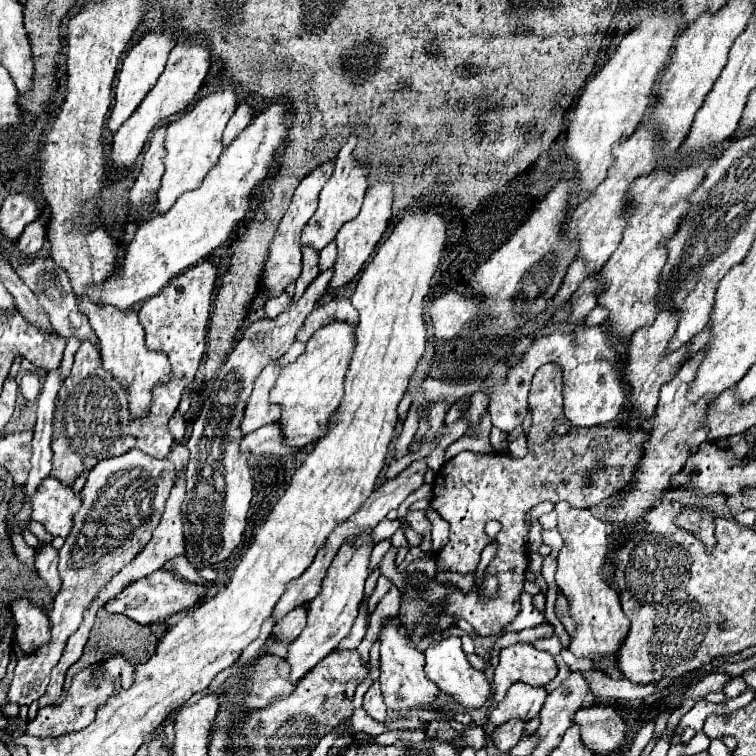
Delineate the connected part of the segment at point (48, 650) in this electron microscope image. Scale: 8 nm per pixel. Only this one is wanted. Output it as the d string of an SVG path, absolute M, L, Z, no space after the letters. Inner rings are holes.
M132 449L120 457L112 457L112 459L104 459L102 463L98 463L86 479L86 485L82 489L82 505L74 515L72 521L72 531L66 537L64 547L60 549L60 563L58 563L58 573L62 579L62 587L60 593L54 599L54 609L50 613L50 631L52 631L52 639L48 645L42 645L34 655L30 657L20 657L18 665L14 669L14 677L12 683L8 687L8 701L10 703L18 703L18 705L30 705L32 701L38 701L44 691L46 685L50 681L50 671L52 667L58 663L64 645L68 641L68 637L80 627L82 619L84 619L84 611L90 607L92 599L96 599L96 595L104 589L104 583L108 583L108 579L112 579L112 575L116 575L124 565L128 565L142 549L144 545L150 541L150 531L158 525L158 519L162 517L162 509L156 513L140 513L136 519L140 523L132 525L132 505L140 505L140 507L162 507L168 499L168 491L172 489L174 483L174 463L170 459L154 459L146 453L142 453L140 449Z

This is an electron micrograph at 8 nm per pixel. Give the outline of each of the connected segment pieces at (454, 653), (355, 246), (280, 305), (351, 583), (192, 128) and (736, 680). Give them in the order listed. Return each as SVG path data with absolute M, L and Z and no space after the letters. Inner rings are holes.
M446 637L442 641L434 641L426 651L424 651L424 657L426 657L426 675L438 685L438 689L446 695L452 695L458 703L462 703L462 707L468 707L468 709L474 709L474 707L482 707L492 689L490 689L490 683L488 679L484 677L482 671L476 671L468 659L466 659L466 653L462 651L460 647L460 637Z
M374 181L364 195L364 203L362 203L362 209L360 209L358 217L344 223L344 227L338 231L338 235L336 235L338 259L336 259L336 265L334 265L334 277L332 277L330 289L338 289L338 287L350 283L352 277L362 269L362 265L372 255L376 243L382 239L382 235L388 227L388 221L392 217L392 199L394 199L392 191L394 191L392 181Z
M284 291L282 295L278 295L278 297L270 297L268 301L266 301L266 305L264 305L264 309L266 309L266 317L276 317L276 315L280 315L282 311L288 311L288 307L294 307L294 299Z
M362 531L360 535L354 537L352 543L344 543L340 551L336 553L332 565L326 571L326 579L322 581L322 589L316 599L312 599L310 609L308 609L308 623L300 637L290 645L288 649L288 663L292 667L290 679L298 681L302 679L314 665L318 665L328 653L332 653L338 643L350 633L352 623L358 615L358 603L362 601L364 595L364 581L370 573L370 553L374 549L372 535Z
M224 87L208 97L202 97L194 105L188 105L180 115L176 115L176 119L170 121L166 131L166 151L168 151L164 157L166 171L162 175L162 185L158 191L160 213L166 213L184 191L200 187L208 171L218 163L220 153L224 149L222 131L228 119L234 115L236 105L238 105L236 87Z
M736 675L736 677L728 679L728 683L724 685L724 695L726 697L736 697L736 695L740 695L746 689L748 689L748 685L744 683L744 679L740 675Z

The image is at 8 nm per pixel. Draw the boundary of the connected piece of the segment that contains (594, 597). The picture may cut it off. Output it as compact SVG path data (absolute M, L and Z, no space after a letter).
M556 503L554 509L558 511L558 531L564 539L564 547L558 555L556 583L570 603L572 619L580 625L578 633L572 637L570 651L578 657L588 657L592 661L598 657L598 653L614 657L620 649L620 641L630 629L630 623L620 607L618 593L602 575L602 565L606 563L608 555L608 525L596 519L590 509L574 509L568 503Z

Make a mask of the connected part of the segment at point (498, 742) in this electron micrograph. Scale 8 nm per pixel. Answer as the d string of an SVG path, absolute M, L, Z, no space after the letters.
M510 719L508 723L496 727L494 733L492 733L494 745L502 751L510 751L520 741L520 737L524 733L524 727L526 727L526 723L522 719Z

